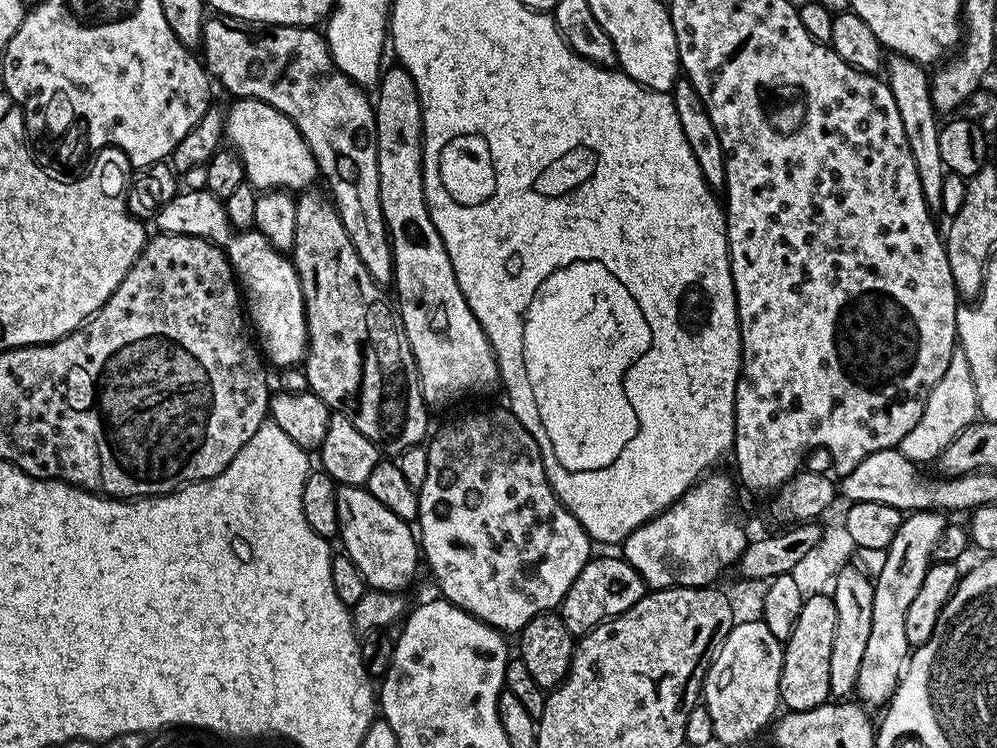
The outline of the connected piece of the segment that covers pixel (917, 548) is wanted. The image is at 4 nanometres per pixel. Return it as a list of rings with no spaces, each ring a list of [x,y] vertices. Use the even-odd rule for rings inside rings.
[[[940,510],[905,515],[898,526],[898,534],[894,534],[894,542],[890,542],[888,547],[882,574],[874,577],[874,618],[870,621],[870,638],[862,657],[862,666],[858,669],[855,691],[859,703],[869,709],[887,705],[900,684],[910,655],[906,638],[906,609],[910,602],[914,602],[922,586],[922,578],[926,578],[926,570],[933,563],[934,546],[938,546],[942,538],[945,523],[945,513]]]

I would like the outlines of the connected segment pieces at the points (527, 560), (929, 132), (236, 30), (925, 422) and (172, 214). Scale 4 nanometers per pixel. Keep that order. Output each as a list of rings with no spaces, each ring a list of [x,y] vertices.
[[[501,406],[501,408],[494,410],[482,410],[466,414],[446,425],[436,437],[434,436],[426,444],[430,470],[426,470],[426,482],[422,482],[422,486],[418,490],[420,494],[418,544],[422,549],[423,563],[425,565],[428,563],[428,568],[432,571],[437,586],[440,587],[439,595],[443,599],[462,610],[466,610],[474,618],[486,622],[499,632],[505,634],[519,633],[520,629],[526,626],[526,622],[530,622],[530,618],[534,618],[543,612],[559,609],[561,602],[566,598],[566,590],[570,590],[574,578],[578,578],[578,574],[582,574],[582,566],[586,566],[593,555],[593,541],[589,540],[586,530],[580,525],[578,518],[574,518],[574,514],[568,512],[564,503],[548,485],[546,470],[538,446],[531,434],[518,422],[511,409]]]
[[[892,54],[886,60],[887,72],[886,83],[890,94],[894,94],[894,102],[898,106],[898,114],[902,118],[902,130],[906,130],[906,142],[910,142],[910,154],[914,154],[914,166],[918,166],[918,182],[922,182],[922,194],[926,198],[929,209],[940,210],[942,209],[942,182],[946,175],[946,169],[942,162],[942,150],[938,147],[942,120],[932,101],[932,81],[929,69],[917,60]]]
[[[220,14],[213,15],[213,17],[213,20],[212,17],[205,19],[204,34],[202,37],[202,53],[204,52],[202,60],[206,65],[207,71],[210,73],[211,79],[217,85],[220,83],[226,91],[233,92],[231,94],[233,97],[266,102],[270,106],[274,106],[274,110],[282,110],[282,114],[286,114],[286,118],[290,118],[296,123],[298,130],[302,134],[302,138],[310,146],[310,150],[314,154],[317,173],[323,179],[324,176],[328,179],[329,189],[327,188],[327,191],[330,193],[330,199],[335,204],[338,214],[342,218],[342,226],[346,230],[346,234],[350,234],[350,242],[354,242],[354,250],[358,254],[358,258],[362,258],[362,266],[366,266],[370,278],[374,278],[376,284],[381,286],[391,285],[394,280],[396,264],[392,261],[392,242],[388,238],[388,225],[384,222],[384,211],[382,210],[380,175],[378,174],[378,150],[380,147],[378,146],[378,138],[376,137],[376,109],[373,101],[370,99],[369,93],[335,65],[325,37],[319,31],[316,33],[317,29],[315,27],[301,26],[299,24],[254,24],[225,18]]]
[[[956,347],[950,358],[950,366],[946,366],[946,374],[938,378],[934,390],[930,390],[927,402],[924,403],[922,418],[918,418],[918,426],[906,434],[898,445],[898,451],[913,462],[920,460],[935,461],[954,442],[956,435],[968,424],[977,419],[976,391],[974,378],[970,374],[970,362],[966,362],[966,354]]]
[[[207,190],[199,191],[177,191],[176,196],[158,210],[155,227],[160,227],[157,229],[161,233],[170,236],[193,236],[209,240],[224,251],[242,289],[247,319],[267,363],[276,364],[277,369],[299,365],[308,351],[308,327],[300,279],[291,259],[285,253],[271,248],[261,232],[233,228],[221,200]]]

